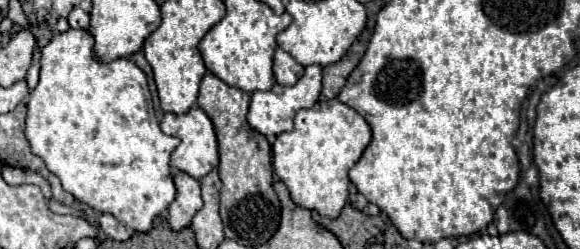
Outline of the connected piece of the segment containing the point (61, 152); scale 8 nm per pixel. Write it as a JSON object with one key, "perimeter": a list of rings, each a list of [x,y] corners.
{"perimeter":[[[74,28],[56,34],[42,48],[40,82],[28,100],[26,138],[30,140],[32,152],[44,160],[46,168],[60,178],[62,188],[74,194],[76,200],[98,212],[114,214],[130,230],[148,232],[152,228],[152,220],[164,212],[176,196],[170,176],[170,154],[180,140],[160,130],[146,74],[128,58],[98,62],[92,56],[92,48],[92,34],[88,30]]]}

